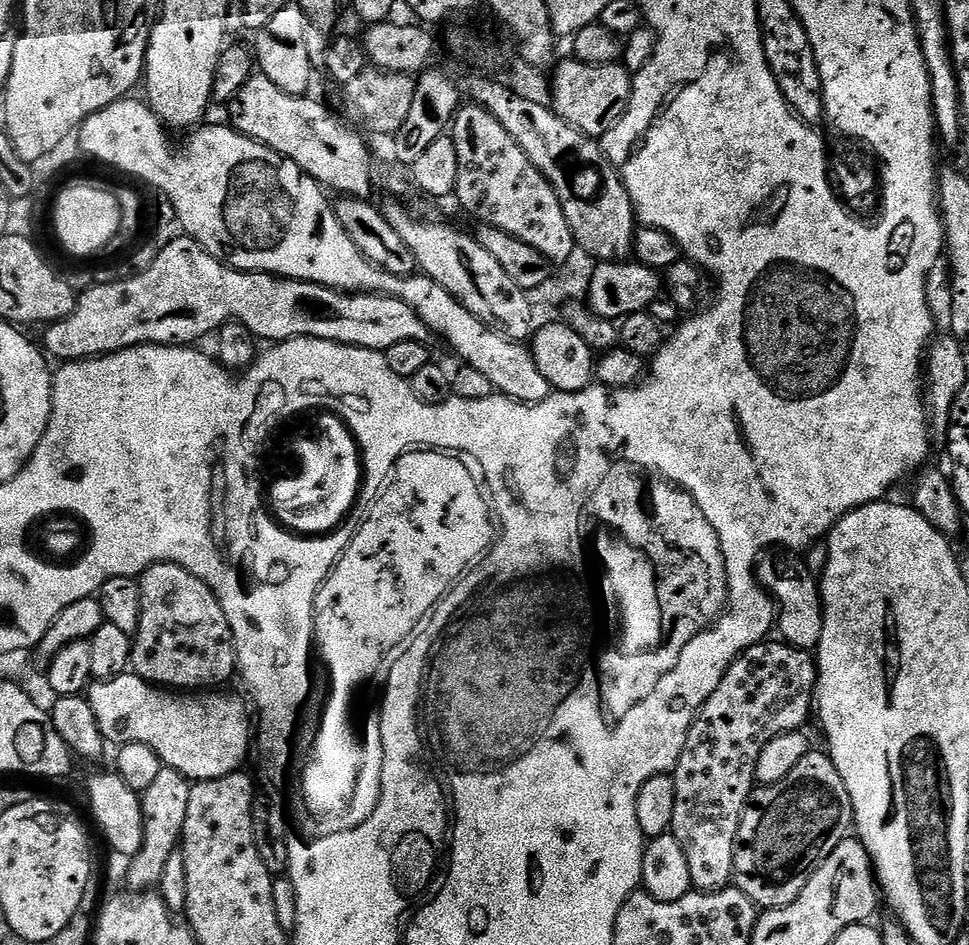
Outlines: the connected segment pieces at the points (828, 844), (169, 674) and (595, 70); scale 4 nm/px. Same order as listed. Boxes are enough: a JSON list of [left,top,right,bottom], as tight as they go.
[[734,750,854,909],[131,564,238,690],[551,58,633,138]]

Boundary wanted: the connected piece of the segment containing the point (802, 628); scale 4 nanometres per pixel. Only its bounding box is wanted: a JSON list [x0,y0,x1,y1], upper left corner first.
[758,554,824,652]

